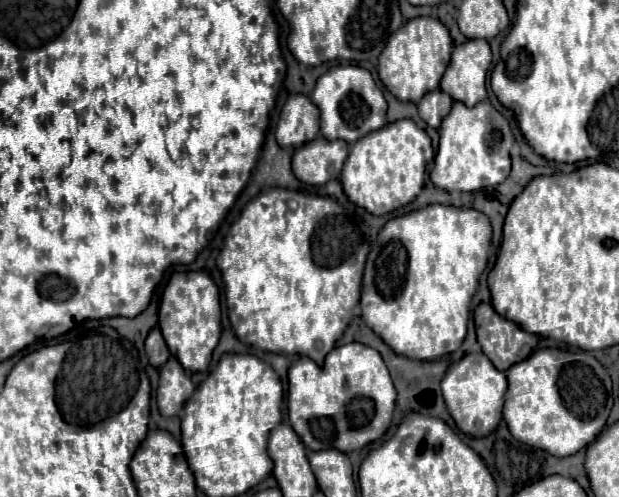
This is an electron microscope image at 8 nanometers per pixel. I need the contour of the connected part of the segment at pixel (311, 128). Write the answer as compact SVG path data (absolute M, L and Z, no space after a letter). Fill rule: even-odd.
M291 94L279 114L277 142L285 150L295 150L299 142L311 142L319 136L319 110L301 94Z

